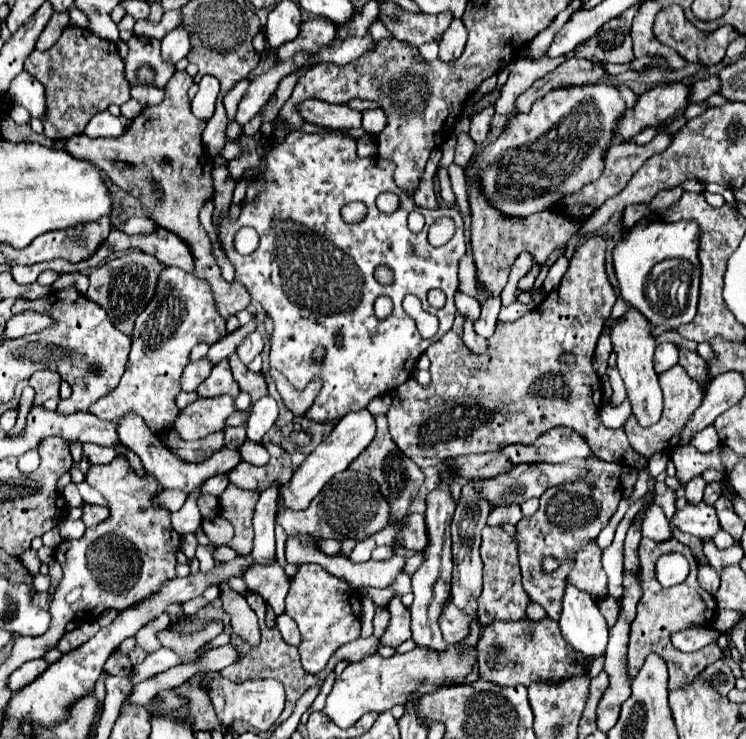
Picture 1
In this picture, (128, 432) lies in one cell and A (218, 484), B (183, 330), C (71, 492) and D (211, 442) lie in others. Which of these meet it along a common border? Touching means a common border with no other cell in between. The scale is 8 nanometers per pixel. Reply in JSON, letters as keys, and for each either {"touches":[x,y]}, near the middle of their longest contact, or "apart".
{"A":{"touches":[213,476]},"B":{"touches":[141,417]},"C":"apart","D":{"touches":[188,461]}}

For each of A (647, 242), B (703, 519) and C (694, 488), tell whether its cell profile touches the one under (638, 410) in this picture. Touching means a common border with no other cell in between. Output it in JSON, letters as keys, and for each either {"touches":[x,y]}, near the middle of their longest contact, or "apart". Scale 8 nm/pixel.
{"A":{"touches":[642,314]},"B":"apart","C":"apart"}

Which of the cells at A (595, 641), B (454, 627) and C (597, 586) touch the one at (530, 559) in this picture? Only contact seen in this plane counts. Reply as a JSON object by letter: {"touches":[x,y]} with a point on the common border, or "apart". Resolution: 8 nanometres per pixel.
{"A":{"touches":[562,602]},"B":"apart","C":{"touches":[572,559]}}

